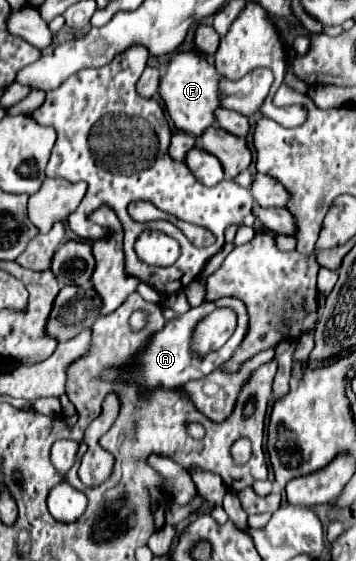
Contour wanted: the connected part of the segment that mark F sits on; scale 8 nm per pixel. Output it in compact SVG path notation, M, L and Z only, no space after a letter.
M180 51L170 57L166 73L160 77L158 93L176 129L198 137L208 125L214 123L214 109L220 107L216 97L218 77L220 75L216 73L216 69L206 61L200 51Z

